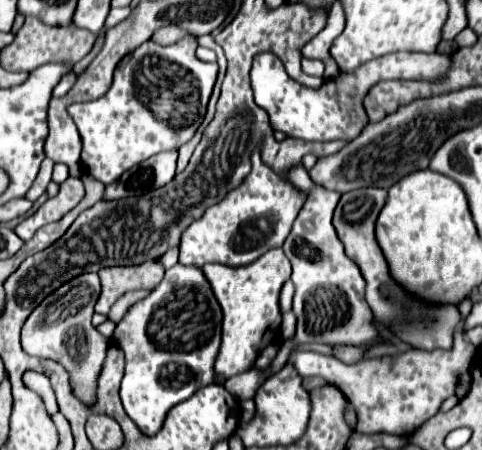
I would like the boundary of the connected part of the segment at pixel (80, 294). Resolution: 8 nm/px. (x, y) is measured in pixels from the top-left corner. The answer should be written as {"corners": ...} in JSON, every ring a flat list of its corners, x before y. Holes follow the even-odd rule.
{"corners":[[80,274,68,284,62,284,56,292,46,296,42,304,36,306,21,329,23,350,32,356,56,360,72,376,72,394,84,404,96,404,98,376,106,358,110,342,92,326,92,314,96,298,100,296,98,274],[82,336,82,338,78,338]]}

